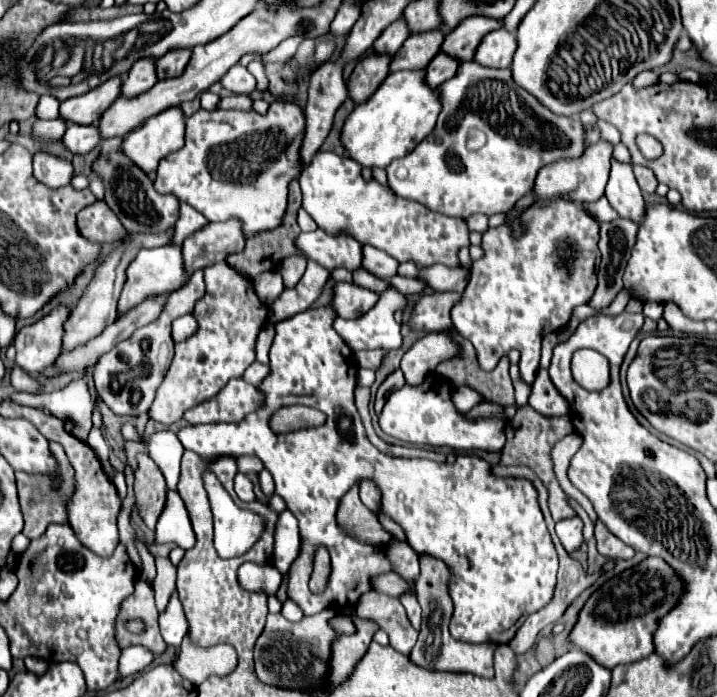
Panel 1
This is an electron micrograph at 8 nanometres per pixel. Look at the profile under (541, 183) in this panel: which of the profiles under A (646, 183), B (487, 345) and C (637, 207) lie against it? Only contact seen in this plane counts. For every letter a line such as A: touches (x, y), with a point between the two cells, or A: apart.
A: apart
B: touches (562, 197)
C: touches (608, 176)

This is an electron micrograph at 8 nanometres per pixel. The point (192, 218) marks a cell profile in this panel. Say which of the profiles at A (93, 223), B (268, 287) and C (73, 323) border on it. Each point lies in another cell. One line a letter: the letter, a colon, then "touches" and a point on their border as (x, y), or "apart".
A: apart
B: apart
C: touches (173, 235)

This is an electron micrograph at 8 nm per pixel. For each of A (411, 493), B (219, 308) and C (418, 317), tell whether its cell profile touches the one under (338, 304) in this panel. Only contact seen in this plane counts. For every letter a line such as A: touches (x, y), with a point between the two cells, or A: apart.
A: touches (333, 310)
B: apart
C: apart

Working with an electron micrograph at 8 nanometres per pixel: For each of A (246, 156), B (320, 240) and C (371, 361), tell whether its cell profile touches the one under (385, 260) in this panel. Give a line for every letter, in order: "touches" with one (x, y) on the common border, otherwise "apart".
A: apart
B: touches (362, 256)
C: apart

